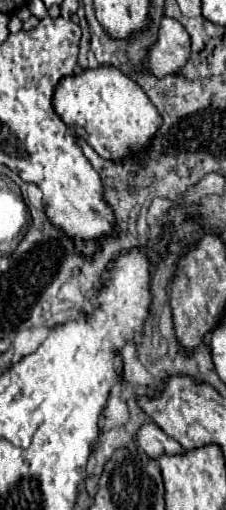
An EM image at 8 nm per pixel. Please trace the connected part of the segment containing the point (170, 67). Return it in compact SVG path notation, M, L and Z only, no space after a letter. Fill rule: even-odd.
M163 17L159 25L159 37L149 47L149 55L145 57L147 71L155 77L165 77L169 73L177 73L179 67L189 59L191 41L187 31L177 19Z

